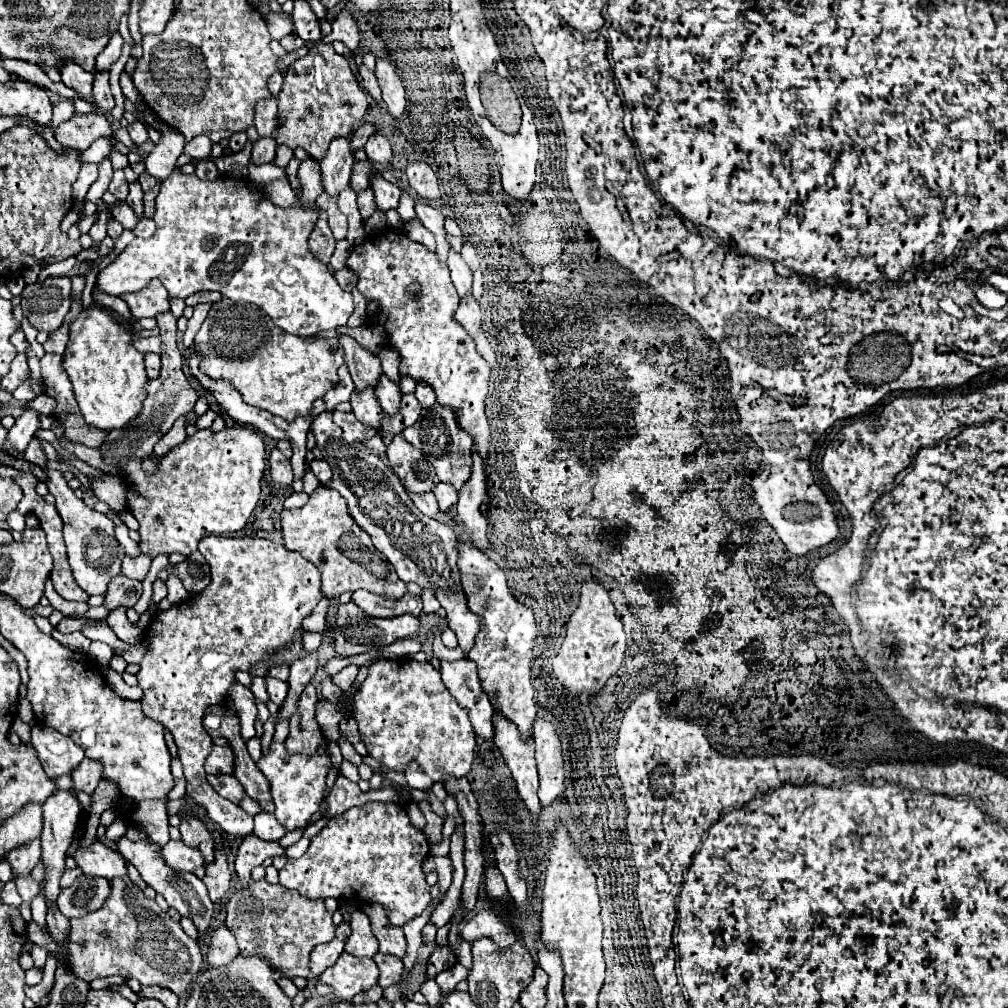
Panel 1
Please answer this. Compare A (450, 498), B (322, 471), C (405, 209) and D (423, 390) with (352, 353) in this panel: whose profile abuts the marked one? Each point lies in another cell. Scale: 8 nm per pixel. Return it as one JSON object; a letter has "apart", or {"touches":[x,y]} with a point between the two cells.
{"A":"apart","B":"apart","C":"apart","D":"apart"}

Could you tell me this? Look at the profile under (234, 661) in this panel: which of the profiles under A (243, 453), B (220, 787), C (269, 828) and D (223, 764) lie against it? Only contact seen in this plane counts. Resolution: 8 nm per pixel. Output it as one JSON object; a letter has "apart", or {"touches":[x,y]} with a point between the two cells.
{"A":{"touches":[209,535]},"B":{"touches":[218,793]},"C":{"touches":[253,824]},"D":{"touches":[206,759]}}

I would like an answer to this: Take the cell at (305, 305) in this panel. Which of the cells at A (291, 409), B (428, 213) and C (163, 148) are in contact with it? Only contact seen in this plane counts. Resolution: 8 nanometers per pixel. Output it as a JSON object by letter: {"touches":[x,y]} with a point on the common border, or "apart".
{"A":{"touches":[269,316]},"B":"apart","C":{"touches":[168,176]}}

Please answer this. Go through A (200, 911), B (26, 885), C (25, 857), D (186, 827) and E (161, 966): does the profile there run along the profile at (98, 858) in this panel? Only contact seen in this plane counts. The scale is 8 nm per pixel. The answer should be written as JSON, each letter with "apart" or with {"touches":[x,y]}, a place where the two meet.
{"A":{"touches":[121,854]},"B":"apart","C":"apart","D":"apart","E":{"touches":[118,877]}}

